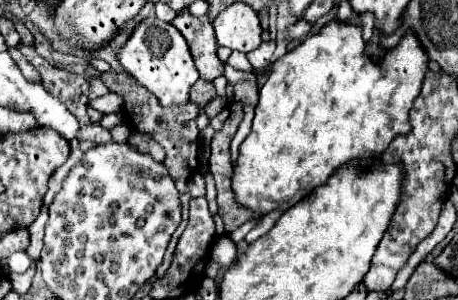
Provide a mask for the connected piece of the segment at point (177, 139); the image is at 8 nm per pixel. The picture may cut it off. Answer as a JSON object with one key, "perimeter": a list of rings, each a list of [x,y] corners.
{"perimeter":[[[102,73],[100,79],[102,79],[102,83],[112,93],[116,93],[116,95],[120,95],[124,99],[124,117],[128,117],[128,123],[134,127],[134,131],[150,133],[166,149],[164,165],[166,165],[168,173],[172,175],[172,179],[176,181],[176,187],[180,191],[182,220],[168,243],[162,264],[156,271],[156,276],[161,278],[171,264],[178,240],[188,223],[190,191],[188,191],[186,183],[192,177],[192,173],[196,171],[196,167],[198,167],[198,127],[196,127],[196,115],[198,115],[200,107],[194,105],[194,103],[188,103],[188,105],[184,105],[184,109],[164,109],[162,105],[158,105],[158,99],[150,91],[146,91],[140,83],[136,83],[134,77],[130,77],[128,73]]]}

